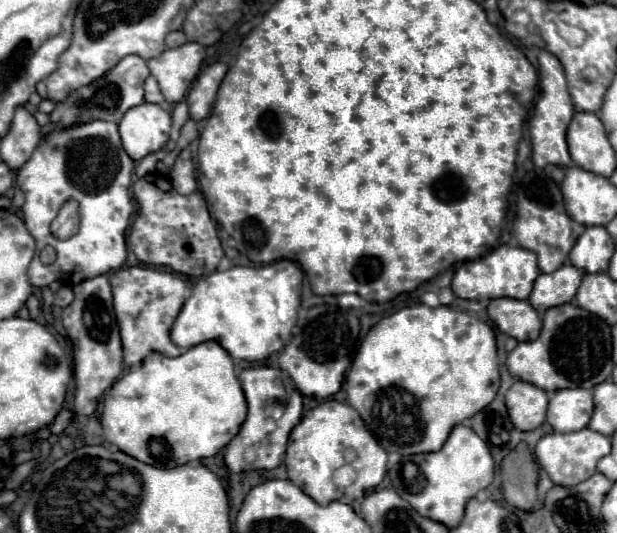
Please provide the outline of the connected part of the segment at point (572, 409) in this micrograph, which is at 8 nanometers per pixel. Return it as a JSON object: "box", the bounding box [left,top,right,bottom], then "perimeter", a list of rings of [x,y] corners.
{"box":[546,389,594,433],"perimeter":[[[562,389],[552,393],[546,421],[556,433],[580,431],[588,425],[594,410],[593,393],[588,389]]]}

